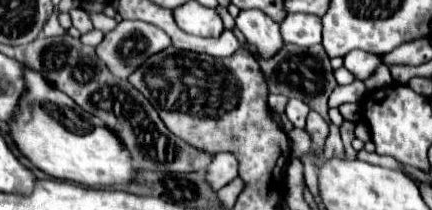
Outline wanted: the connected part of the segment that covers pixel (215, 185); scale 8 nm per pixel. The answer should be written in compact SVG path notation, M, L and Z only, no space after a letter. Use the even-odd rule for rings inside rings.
M217 153L205 173L205 181L213 191L219 191L235 177L237 177L237 159L233 157L233 153Z

